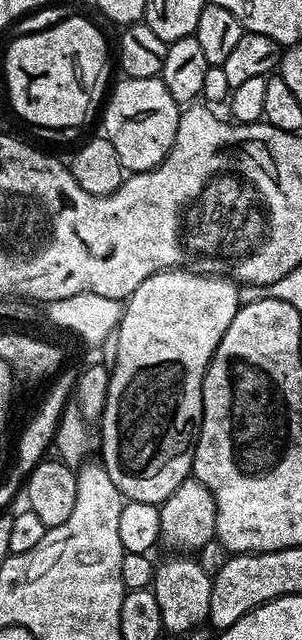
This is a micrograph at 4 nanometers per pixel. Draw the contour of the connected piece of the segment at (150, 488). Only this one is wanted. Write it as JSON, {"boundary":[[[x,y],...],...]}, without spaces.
{"boundary":[[[163,269],[156,272],[148,281],[144,281],[125,300],[122,307],[122,317],[116,330],[116,339],[118,337],[118,348],[114,351],[114,363],[110,373],[110,384],[108,385],[108,399],[104,405],[104,413],[100,420],[102,427],[102,456],[100,462],[105,467],[108,477],[112,477],[112,485],[120,489],[123,500],[126,501],[148,501],[149,503],[161,503],[166,500],[185,479],[191,478],[194,470],[194,445],[198,438],[198,427],[202,424],[202,382],[204,373],[208,369],[210,359],[216,353],[220,345],[220,337],[232,325],[232,317],[236,317],[238,308],[239,284],[233,279],[228,279],[220,275],[200,275],[197,271],[189,269]]]}

